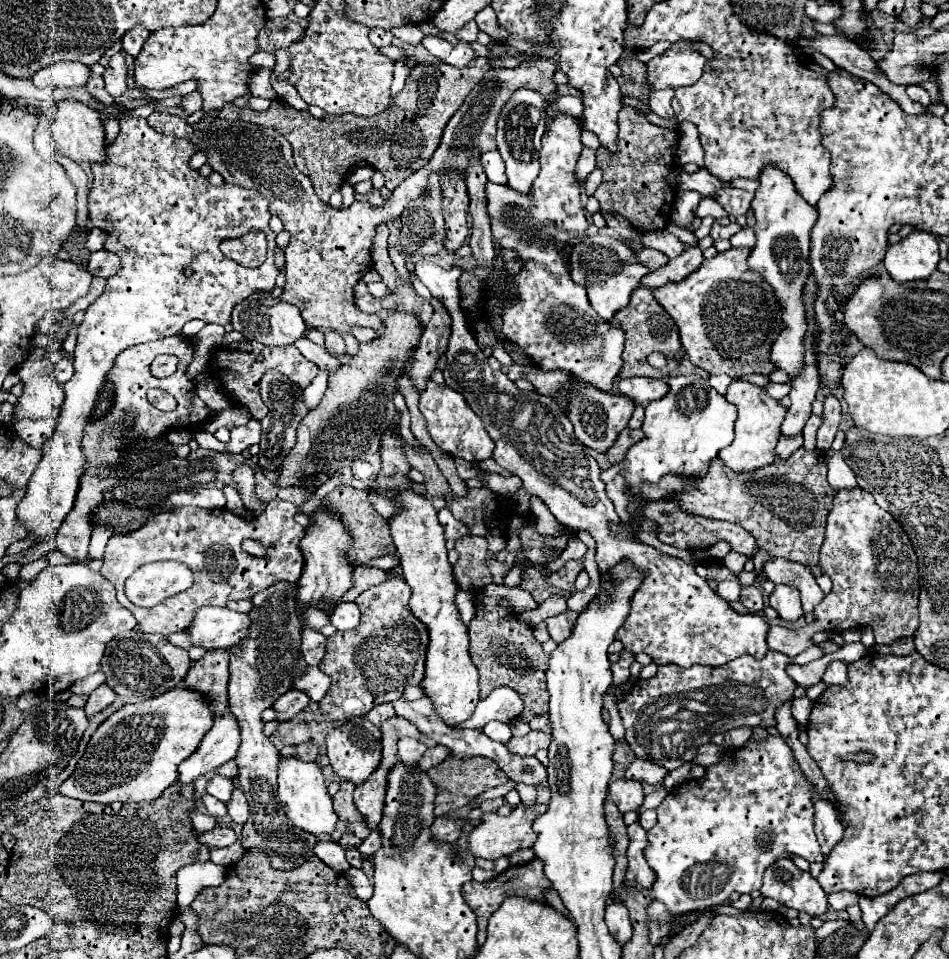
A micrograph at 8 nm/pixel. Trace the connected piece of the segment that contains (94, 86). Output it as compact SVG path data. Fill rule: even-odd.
M92 73L90 81L86 83L86 89L88 89L88 93L90 93L92 97L96 97L98 101L102 101L102 103L106 103L106 105L114 105L114 99L102 89L102 77L100 77L100 75Z

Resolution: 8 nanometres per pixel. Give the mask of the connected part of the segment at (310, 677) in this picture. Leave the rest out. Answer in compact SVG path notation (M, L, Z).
M308 665L304 673L292 681L292 689L304 691L310 697L310 701L316 703L326 695L328 687L330 687L330 677L322 673L316 665Z

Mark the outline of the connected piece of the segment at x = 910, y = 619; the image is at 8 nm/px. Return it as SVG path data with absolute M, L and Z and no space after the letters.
M864 489L838 491L836 505L828 515L826 539L820 549L820 567L832 579L832 591L814 607L814 621L798 631L770 627L768 647L796 657L812 645L816 631L844 633L846 629L872 627L880 645L900 637L912 637L918 629L918 561L908 535L892 515L880 509Z

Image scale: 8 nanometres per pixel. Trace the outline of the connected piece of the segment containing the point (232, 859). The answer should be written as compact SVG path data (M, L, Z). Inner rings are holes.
M236 841L234 845L226 847L226 849L212 849L210 851L210 857L212 857L212 863L218 863L218 865L224 865L224 867L230 867L234 863L238 863L244 855L244 847L240 845L240 841Z

